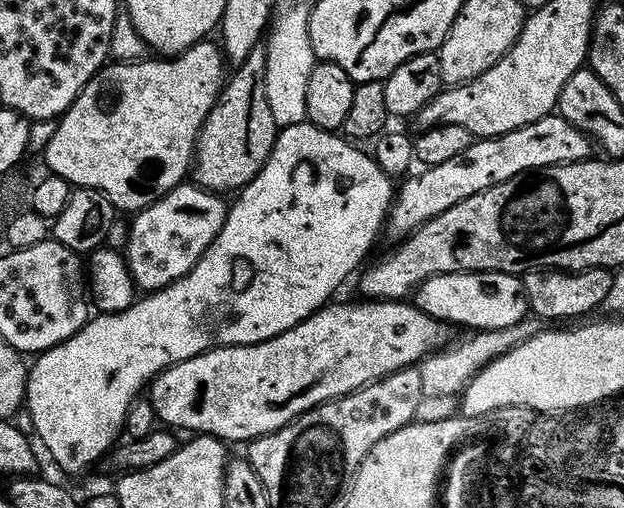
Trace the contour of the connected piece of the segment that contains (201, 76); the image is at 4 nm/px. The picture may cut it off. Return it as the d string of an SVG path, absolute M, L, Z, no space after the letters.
M211 39L198 41L196 45L191 45L183 53L174 54L170 59L155 59L159 61L149 61L142 59L140 61L115 61L108 63L85 83L83 90L75 96L71 106L63 112L63 116L54 122L55 130L51 133L51 138L47 141L47 150L43 157L47 160L47 165L54 176L65 179L73 187L80 189L96 189L101 191L114 203L116 210L131 209L138 211L149 207L157 199L161 199L171 189L177 185L184 184L186 175L193 165L193 154L195 151L195 139L199 135L199 129L203 125L204 119L209 115L209 111L214 107L215 101L219 97L219 91L225 84L225 58L221 52L220 46L211 42Z

